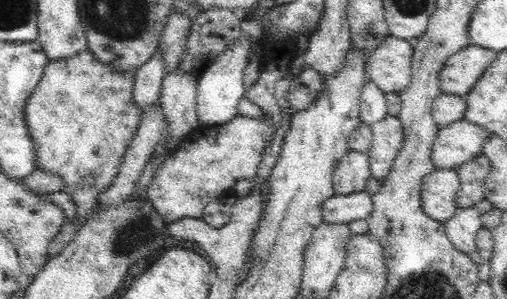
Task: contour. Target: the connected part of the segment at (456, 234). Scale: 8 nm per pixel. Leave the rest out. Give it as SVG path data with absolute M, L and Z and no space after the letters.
M476 207L457 208L454 216L445 222L445 233L460 252L468 254L476 251L475 238L482 227Z

